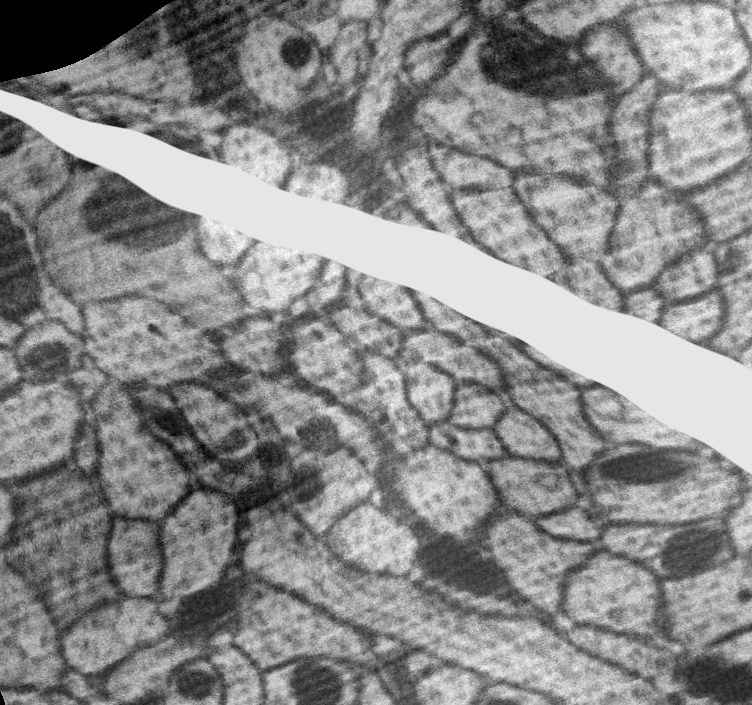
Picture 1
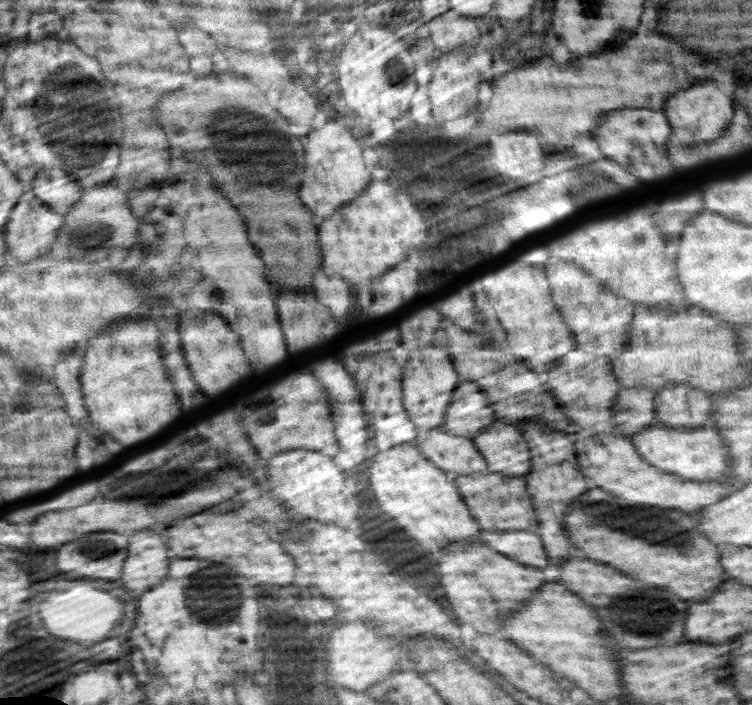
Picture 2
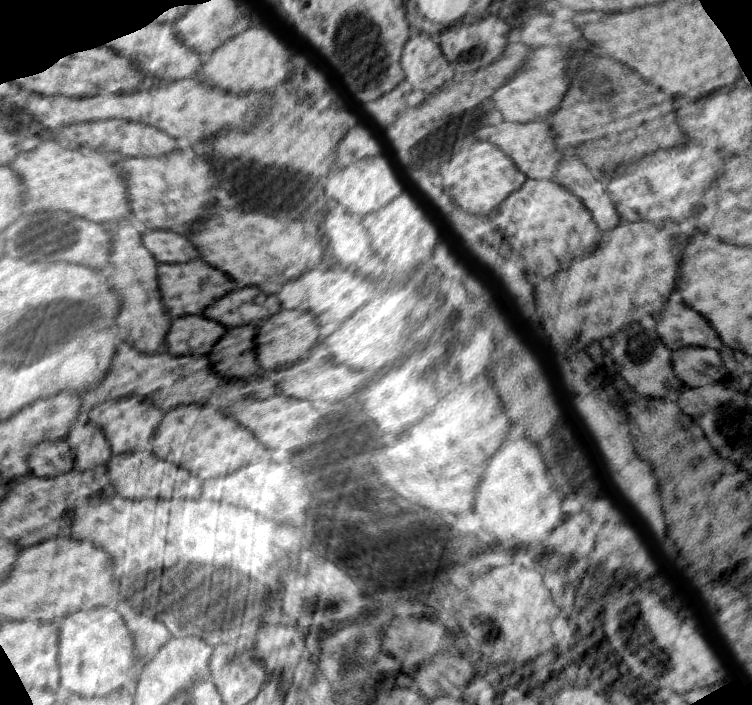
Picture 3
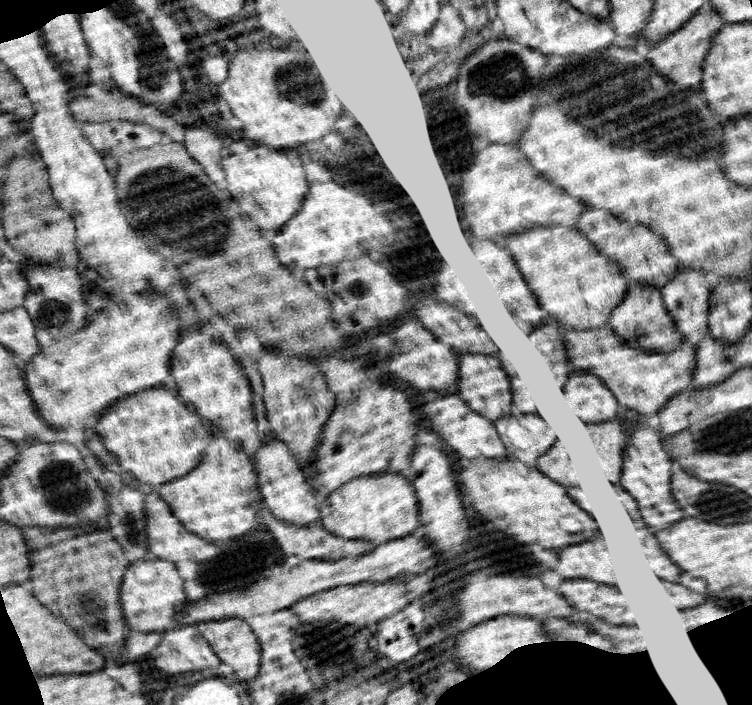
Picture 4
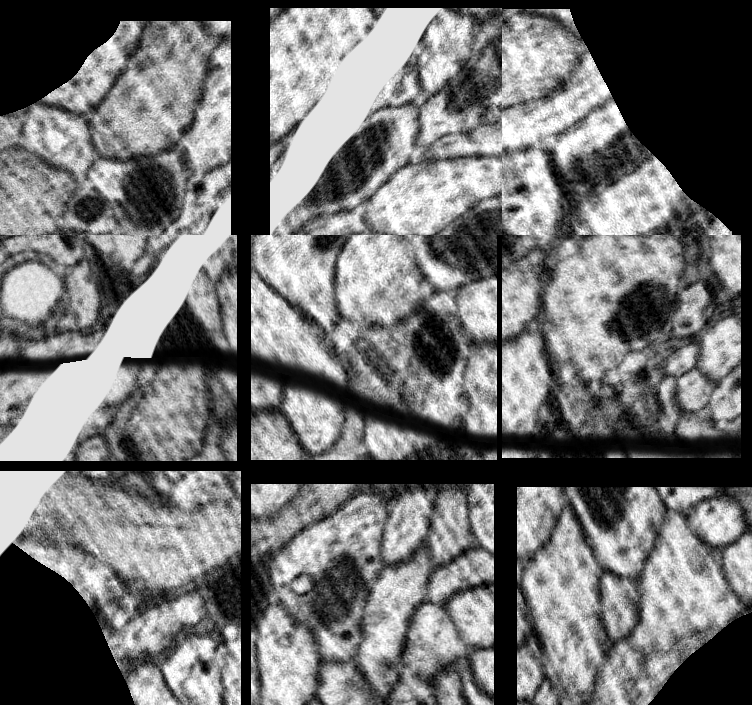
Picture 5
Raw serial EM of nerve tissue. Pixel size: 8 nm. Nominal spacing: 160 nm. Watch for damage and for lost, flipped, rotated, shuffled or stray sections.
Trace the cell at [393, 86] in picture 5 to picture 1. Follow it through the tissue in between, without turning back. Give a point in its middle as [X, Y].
[0, 367]

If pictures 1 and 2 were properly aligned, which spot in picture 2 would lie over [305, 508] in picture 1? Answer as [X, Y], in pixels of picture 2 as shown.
[246, 437]

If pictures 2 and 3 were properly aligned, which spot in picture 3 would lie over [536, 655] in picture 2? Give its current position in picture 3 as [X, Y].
[121, 144]

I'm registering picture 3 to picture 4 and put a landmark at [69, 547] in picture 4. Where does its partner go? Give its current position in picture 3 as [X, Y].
[618, 128]

